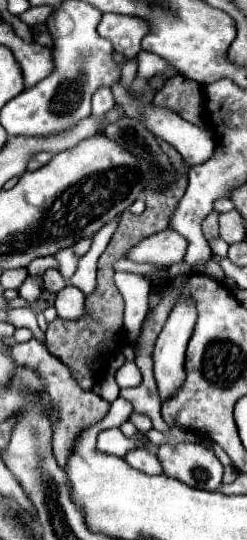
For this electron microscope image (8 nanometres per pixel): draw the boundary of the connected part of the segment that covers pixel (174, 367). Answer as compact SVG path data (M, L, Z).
M182 297L176 307L170 311L168 321L158 335L156 347L154 347L154 375L156 375L156 385L160 399L168 399L184 381L184 351L188 345L188 337L192 335L196 323L196 303L190 297Z

